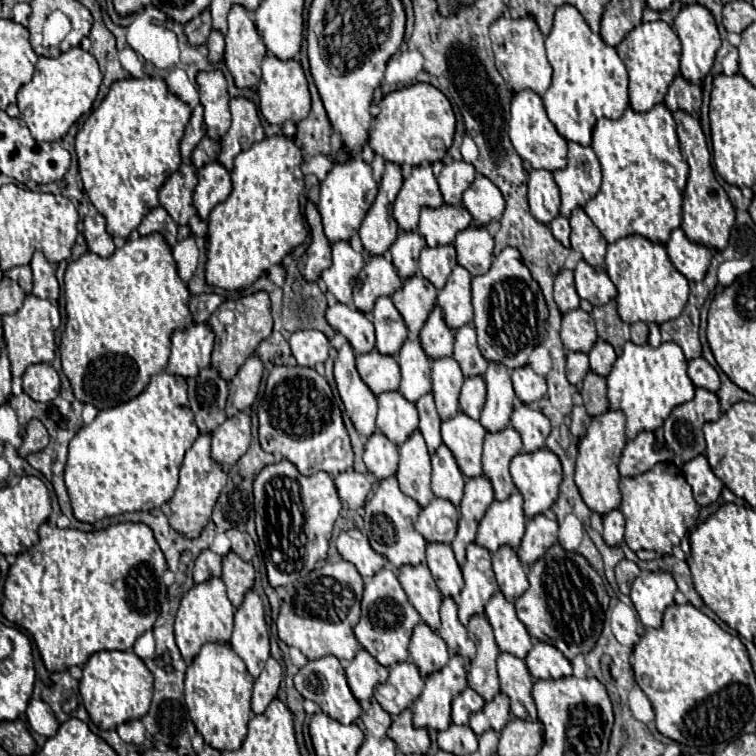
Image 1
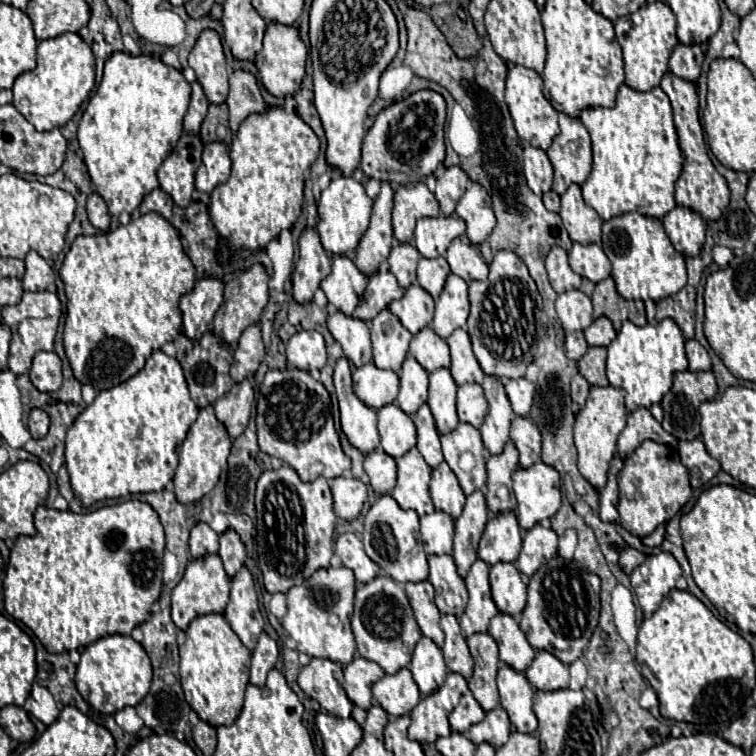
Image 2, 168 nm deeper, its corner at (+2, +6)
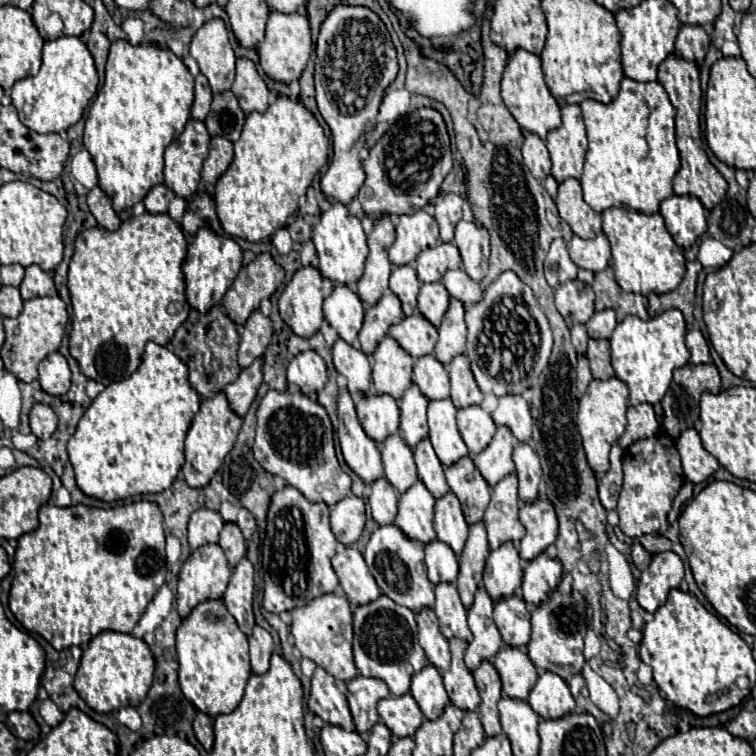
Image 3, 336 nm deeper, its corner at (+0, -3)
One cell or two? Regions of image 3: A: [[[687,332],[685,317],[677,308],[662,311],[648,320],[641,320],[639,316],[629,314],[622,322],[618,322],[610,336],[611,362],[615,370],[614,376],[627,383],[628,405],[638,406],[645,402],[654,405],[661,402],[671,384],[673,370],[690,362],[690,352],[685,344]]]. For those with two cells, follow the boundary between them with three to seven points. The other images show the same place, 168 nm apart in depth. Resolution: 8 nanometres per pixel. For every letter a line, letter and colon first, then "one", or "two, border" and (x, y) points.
A: one

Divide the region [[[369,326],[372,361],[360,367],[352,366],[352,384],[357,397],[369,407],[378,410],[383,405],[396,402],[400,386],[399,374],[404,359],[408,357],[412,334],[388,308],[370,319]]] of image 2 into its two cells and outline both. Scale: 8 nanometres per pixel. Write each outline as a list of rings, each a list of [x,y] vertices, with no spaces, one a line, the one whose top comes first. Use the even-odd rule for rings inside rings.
[[[388,308],[370,319],[372,361],[381,369],[391,369],[398,375],[406,357],[412,334]]]
[[[368,361],[360,367],[352,366],[352,384],[357,397],[378,410],[383,405],[396,402],[400,380],[395,371],[378,368],[373,361]]]

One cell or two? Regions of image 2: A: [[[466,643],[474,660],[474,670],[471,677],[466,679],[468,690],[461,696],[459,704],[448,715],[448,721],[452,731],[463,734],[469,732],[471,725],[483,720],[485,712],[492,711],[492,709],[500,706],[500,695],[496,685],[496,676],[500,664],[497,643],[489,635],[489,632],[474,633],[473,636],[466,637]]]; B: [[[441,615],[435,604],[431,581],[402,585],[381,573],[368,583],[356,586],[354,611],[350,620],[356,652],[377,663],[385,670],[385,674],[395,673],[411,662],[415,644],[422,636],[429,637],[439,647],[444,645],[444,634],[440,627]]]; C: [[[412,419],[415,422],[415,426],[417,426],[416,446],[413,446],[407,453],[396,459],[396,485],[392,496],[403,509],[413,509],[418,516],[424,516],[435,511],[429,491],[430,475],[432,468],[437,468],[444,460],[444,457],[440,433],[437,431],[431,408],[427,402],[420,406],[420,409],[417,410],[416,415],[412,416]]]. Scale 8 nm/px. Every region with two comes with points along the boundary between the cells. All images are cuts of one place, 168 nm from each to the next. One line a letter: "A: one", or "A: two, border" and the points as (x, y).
A: two, border (469, 689), (476, 702), (485, 711)
B: two, border (403, 585), (413, 616), (422, 635)
C: two, border (416, 446), (423, 457), (431, 468)

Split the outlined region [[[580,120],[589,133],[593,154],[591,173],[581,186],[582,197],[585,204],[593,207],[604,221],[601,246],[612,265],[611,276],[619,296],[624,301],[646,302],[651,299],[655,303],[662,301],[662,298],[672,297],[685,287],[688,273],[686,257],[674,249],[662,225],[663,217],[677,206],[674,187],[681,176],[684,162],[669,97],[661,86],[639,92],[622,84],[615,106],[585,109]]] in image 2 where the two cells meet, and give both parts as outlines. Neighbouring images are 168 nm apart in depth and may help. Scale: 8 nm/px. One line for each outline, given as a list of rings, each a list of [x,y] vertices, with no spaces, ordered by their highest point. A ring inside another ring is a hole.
[[[622,84],[615,106],[585,109],[580,120],[589,133],[593,154],[591,173],[581,186],[582,197],[602,221],[625,213],[639,213],[662,220],[675,209],[674,187],[681,176],[684,157],[670,99],[661,86],[639,92]]]
[[[625,213],[604,221],[601,246],[612,265],[611,276],[615,288],[624,301],[646,302],[651,299],[658,303],[662,298],[679,293],[688,282],[686,257],[674,249],[660,219]]]

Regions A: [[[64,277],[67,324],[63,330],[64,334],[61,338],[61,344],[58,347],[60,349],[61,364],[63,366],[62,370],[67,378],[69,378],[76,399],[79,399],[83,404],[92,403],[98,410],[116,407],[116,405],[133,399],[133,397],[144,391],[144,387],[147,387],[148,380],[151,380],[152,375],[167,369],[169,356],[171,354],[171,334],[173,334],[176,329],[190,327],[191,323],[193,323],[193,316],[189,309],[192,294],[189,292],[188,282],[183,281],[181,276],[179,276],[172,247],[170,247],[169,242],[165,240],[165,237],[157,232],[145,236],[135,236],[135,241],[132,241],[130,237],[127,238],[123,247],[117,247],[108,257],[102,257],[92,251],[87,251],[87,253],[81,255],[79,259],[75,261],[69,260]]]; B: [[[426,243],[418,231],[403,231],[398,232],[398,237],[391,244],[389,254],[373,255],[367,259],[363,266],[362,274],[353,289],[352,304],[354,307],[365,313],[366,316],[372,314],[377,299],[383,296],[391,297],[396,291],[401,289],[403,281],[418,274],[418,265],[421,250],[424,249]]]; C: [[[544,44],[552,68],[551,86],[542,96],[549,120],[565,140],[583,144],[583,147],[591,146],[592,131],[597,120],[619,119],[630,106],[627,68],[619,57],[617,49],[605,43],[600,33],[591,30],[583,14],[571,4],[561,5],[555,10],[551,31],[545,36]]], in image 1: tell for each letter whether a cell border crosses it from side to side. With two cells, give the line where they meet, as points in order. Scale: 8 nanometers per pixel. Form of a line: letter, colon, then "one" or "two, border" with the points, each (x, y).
A: one
B: two, border (389, 254), (389, 259), (396, 273), (403, 280)
C: one

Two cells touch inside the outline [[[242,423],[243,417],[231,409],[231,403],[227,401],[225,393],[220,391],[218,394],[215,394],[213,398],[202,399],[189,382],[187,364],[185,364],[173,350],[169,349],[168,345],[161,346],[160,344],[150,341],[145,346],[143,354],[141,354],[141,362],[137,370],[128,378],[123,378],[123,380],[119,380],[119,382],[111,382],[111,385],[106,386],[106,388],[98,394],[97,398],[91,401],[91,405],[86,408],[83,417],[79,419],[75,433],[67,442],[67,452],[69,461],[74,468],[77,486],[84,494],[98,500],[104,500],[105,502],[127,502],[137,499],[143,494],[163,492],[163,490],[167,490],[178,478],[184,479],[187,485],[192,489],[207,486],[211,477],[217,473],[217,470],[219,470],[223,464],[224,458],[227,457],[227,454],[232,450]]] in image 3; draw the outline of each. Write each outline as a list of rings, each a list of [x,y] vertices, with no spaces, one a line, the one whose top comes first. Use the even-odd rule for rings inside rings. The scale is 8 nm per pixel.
[[[150,341],[141,354],[141,362],[137,367],[137,370],[128,378],[123,378],[119,382],[111,382],[111,385],[106,386],[102,392],[100,392],[94,400],[91,401],[91,405],[86,408],[83,413],[83,417],[79,419],[77,423],[77,429],[71,438],[67,442],[67,452],[69,461],[74,468],[74,474],[76,478],[77,486],[87,496],[92,496],[98,500],[104,500],[105,502],[127,502],[129,500],[137,499],[140,495],[145,494],[156,494],[167,490],[173,482],[181,478],[181,471],[183,463],[185,463],[184,455],[184,441],[189,431],[189,426],[193,421],[193,417],[201,407],[202,397],[193,389],[192,384],[188,378],[188,366],[173,352],[169,349],[168,345],[161,346],[153,341]]]
[[[222,391],[213,398],[202,399],[199,412],[193,417],[184,441],[185,463],[182,466],[181,478],[190,488],[207,486],[232,450],[242,423],[243,417],[231,409],[231,403]]]

